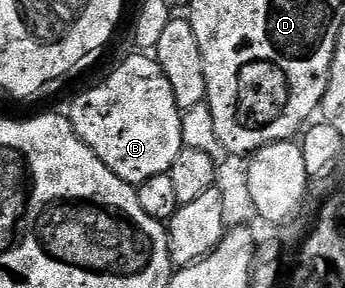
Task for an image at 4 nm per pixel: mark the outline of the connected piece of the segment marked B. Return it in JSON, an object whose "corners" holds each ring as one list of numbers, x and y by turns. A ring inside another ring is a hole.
{"corners":[[140,51,133,52,133,54,133,57,126,58,101,85,96,85,93,89,78,94,72,101,72,110,67,110,66,116,72,122,76,134,86,143,86,147,90,147,90,151,94,151,94,155,98,155,98,159,102,159,102,163,106,163,106,167,110,167,110,171,114,171,114,175,118,175,118,179,122,179,126,184,135,187,146,183,146,179,154,179,154,175,169,173,174,167,174,159,178,159,178,155,184,150,185,146,183,143,182,111,174,99,174,91,170,88,170,79,166,79,166,75,157,63,155,56,145,55]]}

